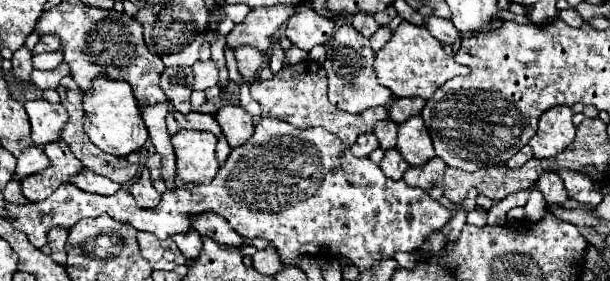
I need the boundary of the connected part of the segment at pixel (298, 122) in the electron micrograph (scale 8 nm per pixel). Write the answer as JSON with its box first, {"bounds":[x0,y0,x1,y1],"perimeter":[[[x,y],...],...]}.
{"bounds":[250,60,388,148],"perimeter":[[[306,60],[300,64],[288,64],[278,74],[274,74],[270,80],[258,80],[250,84],[250,92],[254,100],[262,106],[262,118],[278,118],[284,120],[296,128],[308,128],[308,126],[322,126],[334,136],[338,136],[348,148],[356,142],[360,134],[372,132],[374,122],[388,118],[388,110],[384,106],[364,110],[360,114],[348,114],[338,108],[334,108],[326,96],[326,72],[322,70],[322,64],[314,60]]]}

